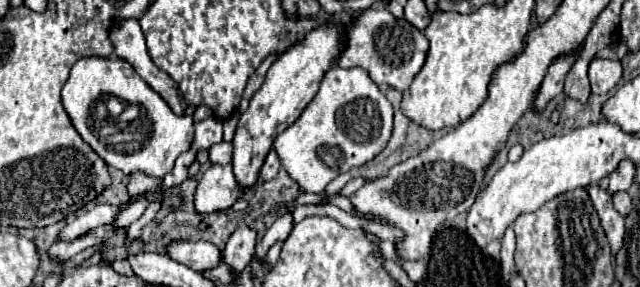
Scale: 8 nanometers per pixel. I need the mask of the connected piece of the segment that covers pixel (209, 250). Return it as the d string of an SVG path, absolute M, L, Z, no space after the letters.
M174 241L168 255L194 271L208 271L222 263L222 251L210 241Z

